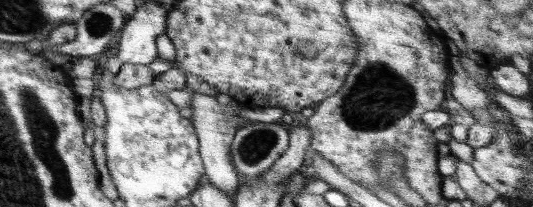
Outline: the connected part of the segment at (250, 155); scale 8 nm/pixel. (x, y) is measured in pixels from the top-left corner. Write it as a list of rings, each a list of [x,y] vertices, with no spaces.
[[[247,122],[236,131],[230,150],[231,160],[242,179],[254,177],[263,170],[270,169],[271,165],[288,149],[289,143],[290,133],[281,126],[281,122]]]

